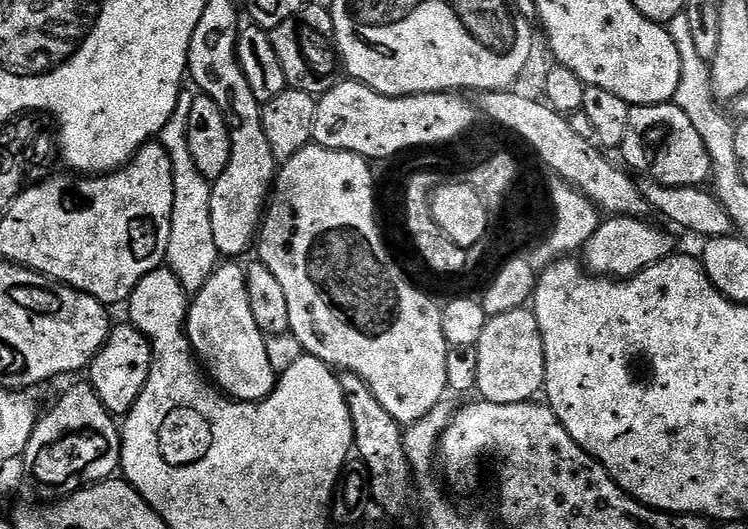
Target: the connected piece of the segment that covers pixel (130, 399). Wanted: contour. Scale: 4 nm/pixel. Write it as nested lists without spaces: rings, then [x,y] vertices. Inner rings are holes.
[[[135,323],[120,324],[109,331],[106,342],[100,353],[92,359],[86,369],[87,383],[98,394],[102,406],[111,416],[123,418],[138,402],[142,390],[146,386],[146,378],[150,378],[152,369],[152,341],[143,336]]]

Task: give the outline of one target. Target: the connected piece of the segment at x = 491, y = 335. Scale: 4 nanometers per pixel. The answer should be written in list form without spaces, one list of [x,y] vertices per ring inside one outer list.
[[[531,307],[510,310],[507,314],[489,316],[476,343],[478,350],[478,382],[476,392],[495,404],[535,401],[541,395],[546,374],[546,358],[538,318]]]

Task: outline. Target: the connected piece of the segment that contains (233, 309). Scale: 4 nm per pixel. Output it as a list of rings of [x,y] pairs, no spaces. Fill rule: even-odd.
[[[224,262],[213,270],[206,283],[191,297],[192,305],[186,308],[186,335],[197,361],[210,377],[211,383],[233,400],[254,404],[258,400],[265,400],[274,391],[278,373],[270,364],[268,340],[264,332],[258,330],[258,322],[254,322],[254,313],[250,310],[247,277],[245,265],[240,265],[240,262]]]

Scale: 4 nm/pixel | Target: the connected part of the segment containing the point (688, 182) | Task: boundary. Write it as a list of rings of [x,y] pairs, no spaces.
[[[674,102],[633,107],[622,145],[623,152],[623,163],[633,173],[641,172],[641,177],[662,186],[695,188],[707,185],[712,175],[710,154],[706,150],[706,142],[702,142],[702,134],[698,134],[690,118],[686,118]]]

